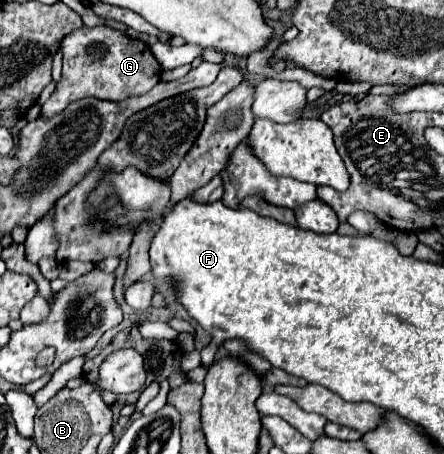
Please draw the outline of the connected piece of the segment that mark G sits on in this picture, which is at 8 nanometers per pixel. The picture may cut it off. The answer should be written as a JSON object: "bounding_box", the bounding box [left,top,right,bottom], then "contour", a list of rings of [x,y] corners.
{"bounding_box":[42,27,162,119],"contour":[[[80,27],[76,33],[64,37],[60,49],[64,55],[62,79],[56,83],[52,97],[42,105],[44,119],[62,113],[72,101],[84,97],[124,101],[128,97],[148,93],[162,75],[162,67],[146,43],[110,27]]]}

